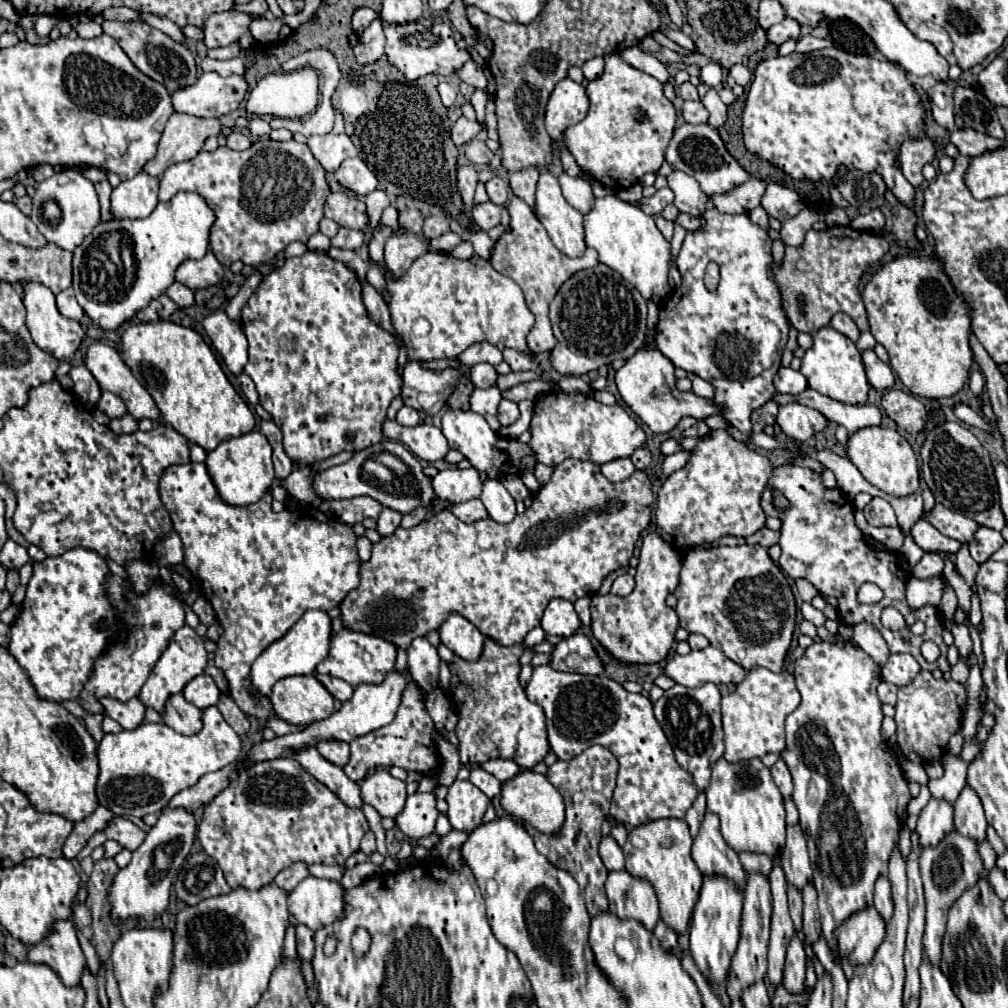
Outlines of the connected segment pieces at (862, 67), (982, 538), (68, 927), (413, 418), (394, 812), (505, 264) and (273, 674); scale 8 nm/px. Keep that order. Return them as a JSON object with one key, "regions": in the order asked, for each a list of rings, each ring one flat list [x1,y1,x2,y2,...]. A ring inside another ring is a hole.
{"regions":[[[825,47,807,55,773,57,757,65,743,109,743,137,745,147,751,153,779,167,793,179,831,181,837,175,839,165,861,169,865,173,877,171,885,179,887,189,893,191,901,203,911,205,915,191,903,177,897,155,903,141,925,137,923,121,925,107,901,65,873,55,855,55,837,47]],[[979,527,973,535,973,539,969,541,969,551,977,563,985,563,1003,543,1005,543,1005,539,1001,537,999,531]],[[57,921,45,941,29,947,29,961,49,965,65,987,79,985,85,971,85,955,81,951,73,923]],[[403,405,403,407,399,409,399,413,397,413,397,423,399,423,399,425,405,425,405,427,413,427,413,425,419,423,419,413,417,413,415,409]],[[379,769,361,781,361,797,373,805,381,817,395,819,405,805,407,783,391,777,387,769]],[[519,197,511,199,509,205,509,215,511,215,511,231,503,233,499,237,499,241,495,243,495,249,491,253,491,263,499,273,505,273,507,277,511,277,523,291,527,307,531,309,531,313,535,315,535,325,527,337,529,349,533,353,545,353,551,351,557,343,553,331,551,331,551,321,549,321,549,305,557,293,557,289,577,271,581,269,591,269,599,263,597,259,597,251,595,249,587,249,583,257,571,259,565,257,549,239,545,227,541,225,541,221,535,217,535,213,525,205,525,201,521,201]],[[307,611,281,639,273,641,251,665,249,671,249,681,251,689,249,695,253,699,259,697,269,697,271,687,291,675,313,675,315,667,327,657,329,653,329,639,331,639,331,619,325,611]]]}

